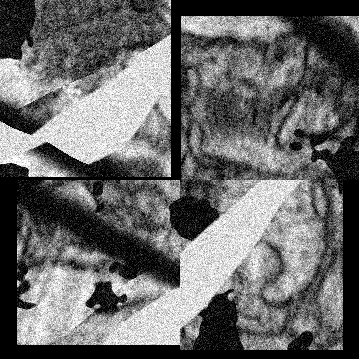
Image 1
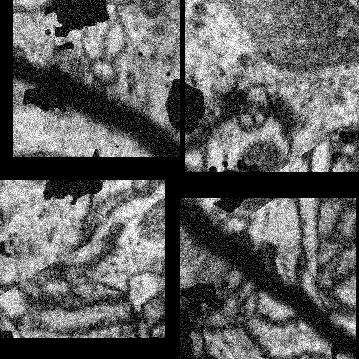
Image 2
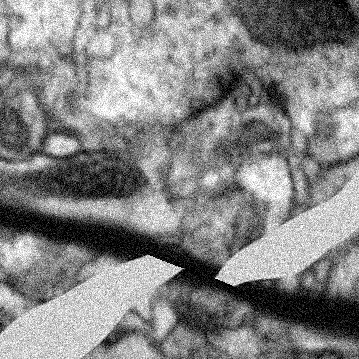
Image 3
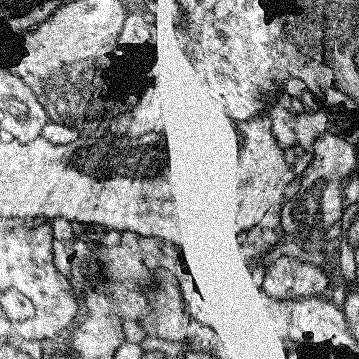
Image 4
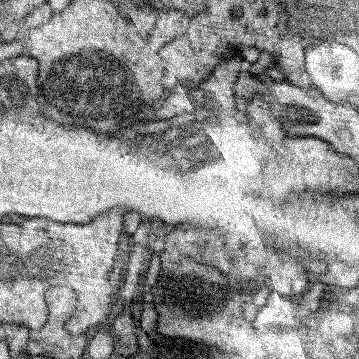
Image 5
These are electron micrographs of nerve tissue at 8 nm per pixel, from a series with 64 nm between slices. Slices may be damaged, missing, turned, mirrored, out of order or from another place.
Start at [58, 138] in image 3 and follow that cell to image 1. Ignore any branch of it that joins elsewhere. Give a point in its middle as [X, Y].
[87, 258]

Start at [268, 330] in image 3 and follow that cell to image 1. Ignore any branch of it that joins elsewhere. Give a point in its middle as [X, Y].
[306, 116]

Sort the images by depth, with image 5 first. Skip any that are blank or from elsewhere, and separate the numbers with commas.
5, 1, 4, 2, 3

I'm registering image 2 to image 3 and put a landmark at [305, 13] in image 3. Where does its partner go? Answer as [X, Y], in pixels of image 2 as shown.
[322, 30]

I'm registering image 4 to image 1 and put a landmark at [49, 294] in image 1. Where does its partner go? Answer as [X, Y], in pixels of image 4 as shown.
[27, 168]

